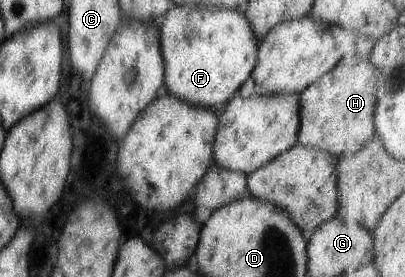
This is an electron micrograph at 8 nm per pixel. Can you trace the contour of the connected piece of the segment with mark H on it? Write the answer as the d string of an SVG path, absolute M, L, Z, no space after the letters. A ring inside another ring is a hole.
M365 51L360 59L338 62L320 79L316 79L308 89L304 89L300 93L300 125L297 144L314 149L322 147L324 153L334 151L338 155L348 151L354 151L354 153L362 151L364 145L372 141L372 137L376 135L380 73L382 71L372 63L372 58ZM332 119L334 119L334 131L332 131Z

